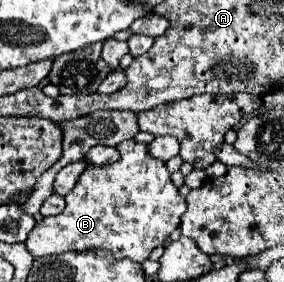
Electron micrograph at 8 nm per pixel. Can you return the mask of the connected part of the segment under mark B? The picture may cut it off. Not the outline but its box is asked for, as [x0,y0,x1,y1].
[26,140,186,262]

